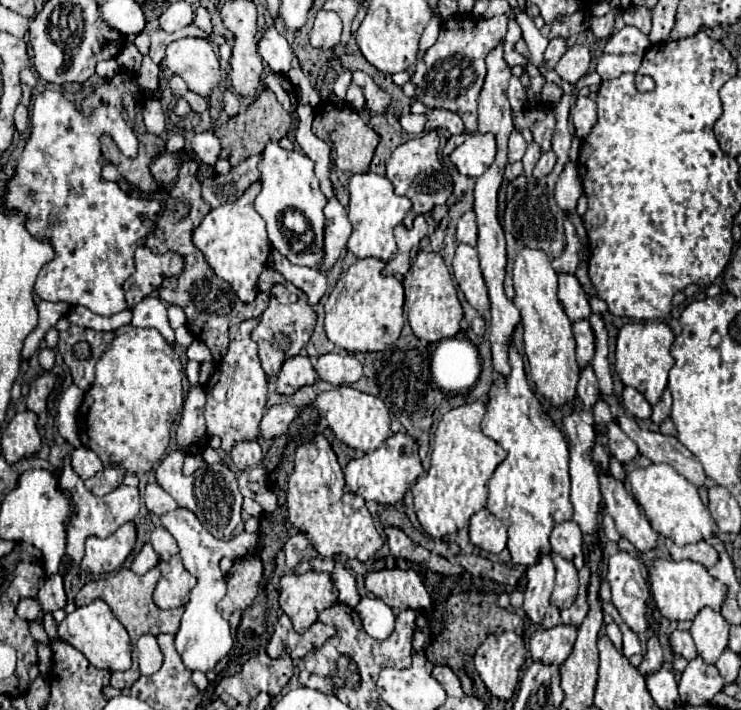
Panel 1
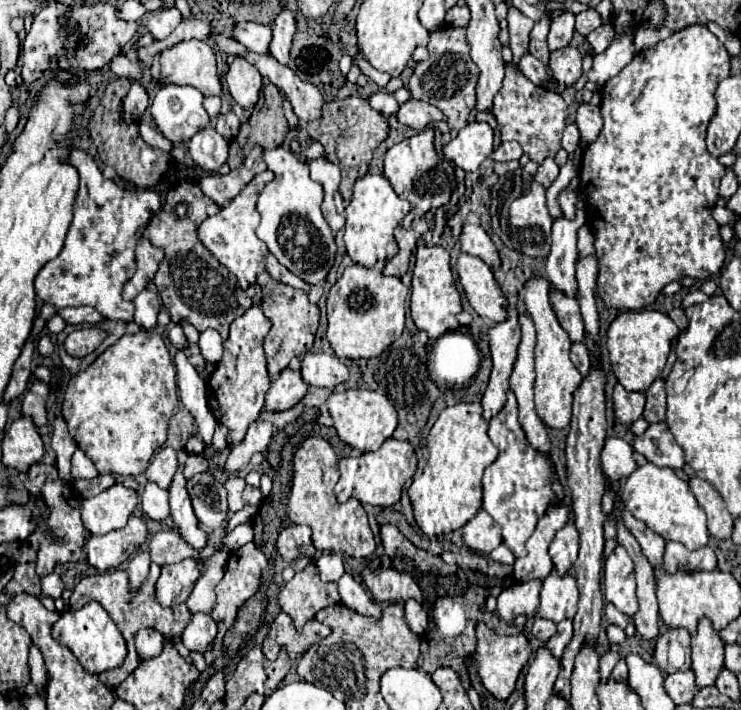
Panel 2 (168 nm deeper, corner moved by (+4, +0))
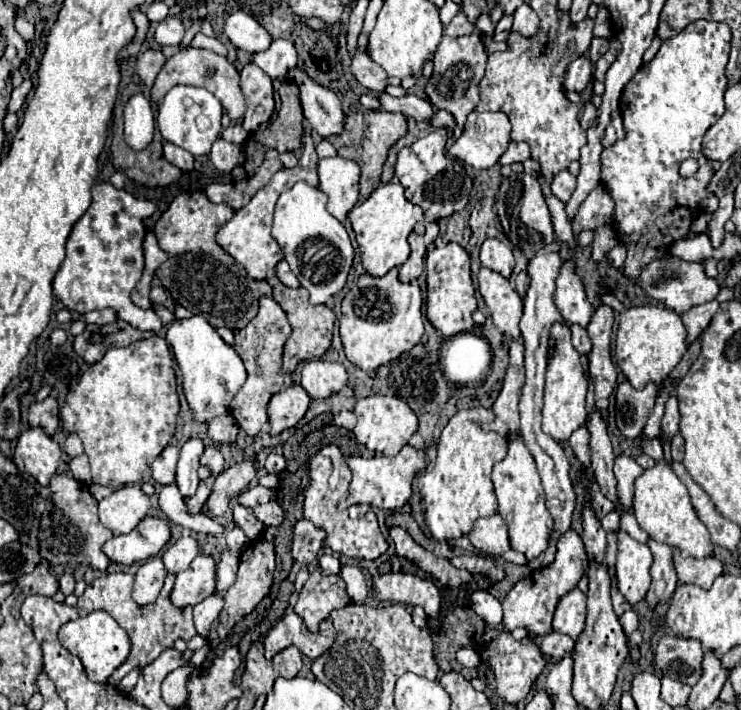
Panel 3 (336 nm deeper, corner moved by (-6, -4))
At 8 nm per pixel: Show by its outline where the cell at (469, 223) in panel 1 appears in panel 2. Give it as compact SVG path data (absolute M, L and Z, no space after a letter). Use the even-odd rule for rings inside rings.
M471 223L463 225L461 249L463 249L463 253L469 253L473 257L483 259L489 267L499 267L499 263L501 263L495 243L485 233L485 229L481 229L479 225L471 225Z

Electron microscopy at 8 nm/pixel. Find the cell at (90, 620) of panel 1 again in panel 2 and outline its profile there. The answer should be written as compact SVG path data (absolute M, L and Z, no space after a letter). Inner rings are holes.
M91 601L77 611L69 609L69 611L61 613L59 621L53 625L51 635L57 643L65 645L79 659L79 663L83 665L85 671L95 673L95 675L99 675L107 669L121 667L125 661L125 655L127 655L123 635L119 633L113 619L107 615L107 611L97 601Z

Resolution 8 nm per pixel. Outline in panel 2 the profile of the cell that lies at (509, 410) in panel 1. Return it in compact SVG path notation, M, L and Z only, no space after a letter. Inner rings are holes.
M509 391L507 393L507 403L505 403L505 407L489 421L489 439L493 441L493 445L499 449L499 457L485 469L485 475L483 475L483 509L499 523L499 527L501 527L501 531L503 531L503 543L513 551L513 555L515 557L525 557L525 541L533 535L533 527L537 525L537 519L541 517L541 511L545 511L545 507L549 507L549 503L553 501L553 489L549 487L549 483L551 483L551 461L549 461L549 457L547 455L537 455L537 451L533 451L533 447L529 447L529 443L525 443L525 433L521 431L521 425L517 423L517 399L515 399L515 395Z

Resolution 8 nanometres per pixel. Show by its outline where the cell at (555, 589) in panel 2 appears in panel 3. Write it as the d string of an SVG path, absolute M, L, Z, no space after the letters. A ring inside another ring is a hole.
M577 587L559 599L553 611L553 629L559 633L577 639L583 631L585 615L587 615L587 595L581 593Z

